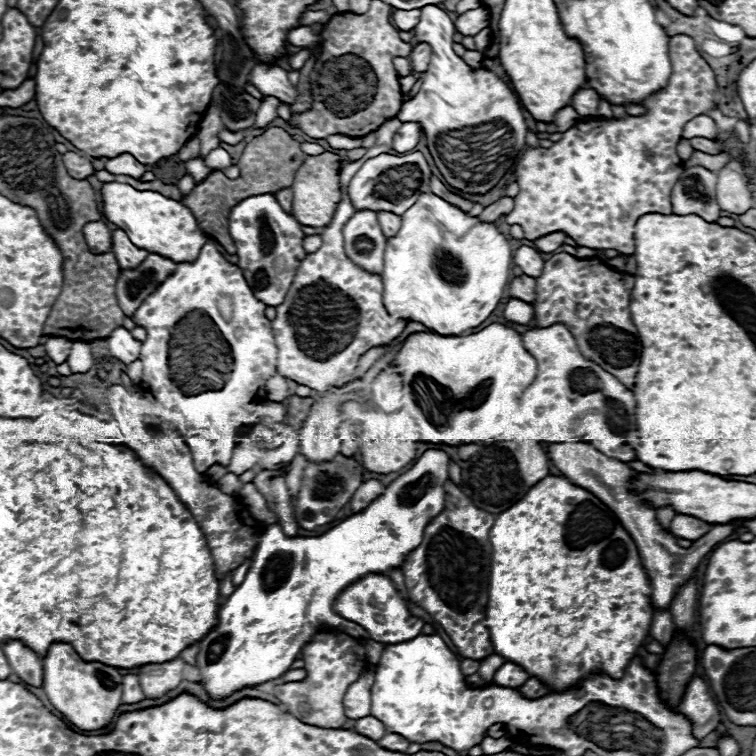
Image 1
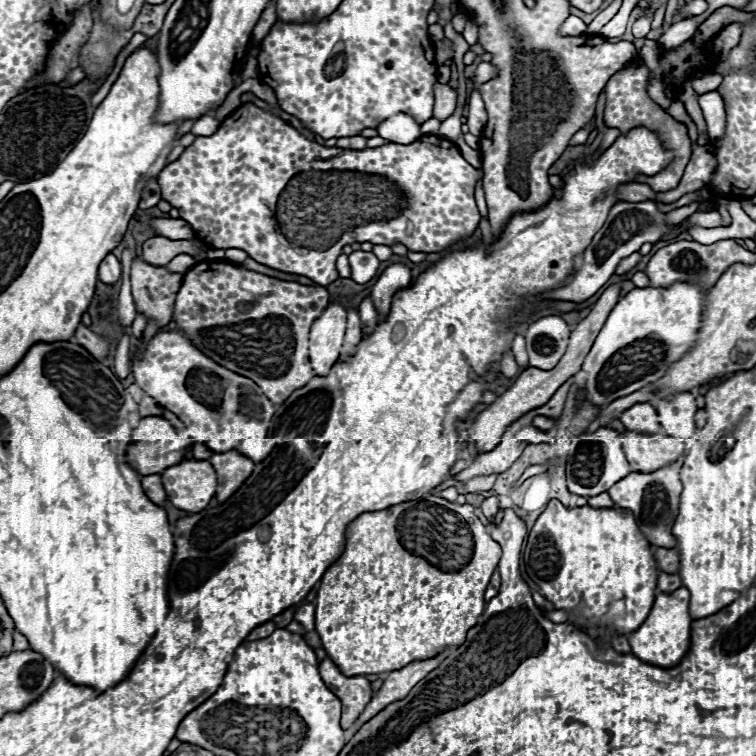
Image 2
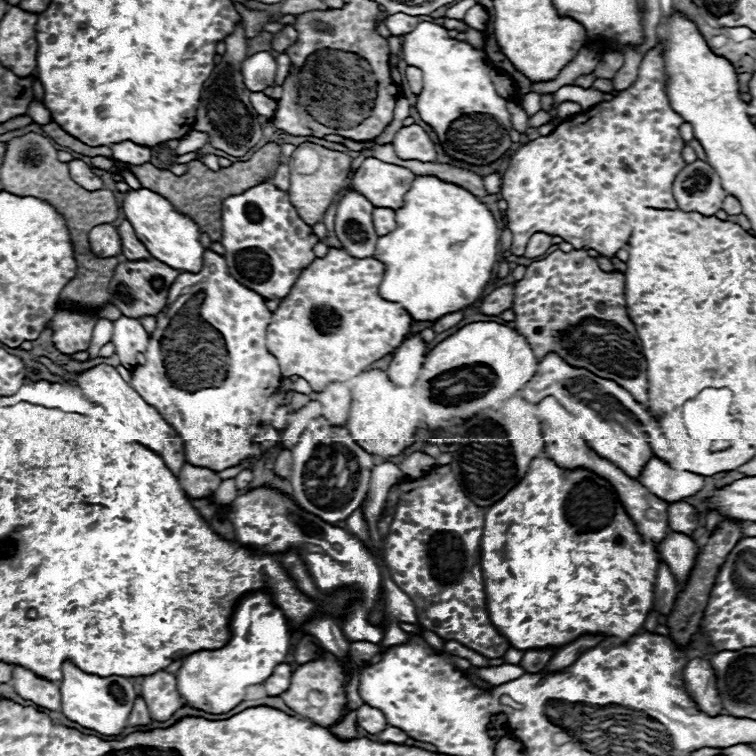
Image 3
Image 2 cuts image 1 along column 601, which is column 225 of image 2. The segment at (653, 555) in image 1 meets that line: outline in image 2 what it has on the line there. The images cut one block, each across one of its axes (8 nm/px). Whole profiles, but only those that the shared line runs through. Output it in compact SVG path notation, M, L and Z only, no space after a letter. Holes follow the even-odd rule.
M238 450L212 454L210 462L218 474L218 490L216 490L218 502L228 500L254 470L254 462L244 454L240 454Z

